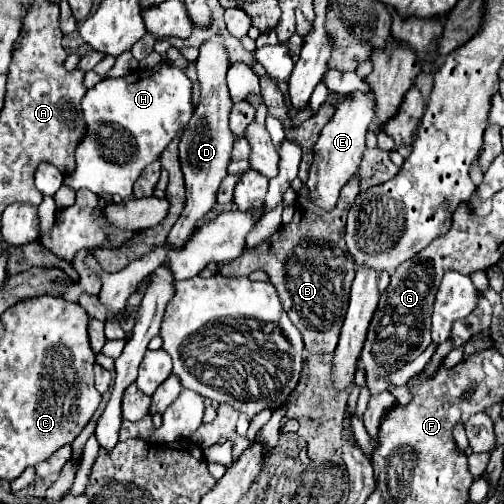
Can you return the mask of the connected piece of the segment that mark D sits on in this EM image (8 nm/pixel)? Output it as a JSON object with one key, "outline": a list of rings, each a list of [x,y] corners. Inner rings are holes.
{"outline":[[[217,34],[211,40],[203,42],[199,48],[199,58],[195,60],[195,70],[199,76],[199,88],[201,88],[201,100],[185,126],[179,142],[179,160],[181,160],[181,170],[185,176],[185,188],[187,188],[187,202],[185,208],[171,228],[167,236],[167,248],[183,248],[189,236],[199,226],[199,220],[211,212],[211,208],[217,204],[217,192],[221,186],[221,180],[227,176],[227,166],[231,162],[231,150],[235,136],[229,130],[229,112],[233,108],[233,100],[227,88],[227,70],[231,62],[227,56],[227,48],[223,44],[223,36]]]}

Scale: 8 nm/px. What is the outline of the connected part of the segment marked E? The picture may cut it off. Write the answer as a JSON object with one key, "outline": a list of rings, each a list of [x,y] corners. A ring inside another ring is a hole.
{"outline":[[[349,92],[335,104],[335,114],[329,124],[321,130],[315,144],[315,158],[309,170],[309,196],[323,208],[331,210],[337,204],[341,188],[359,170],[361,156],[365,150],[365,132],[373,122],[373,96],[369,92]]]}

